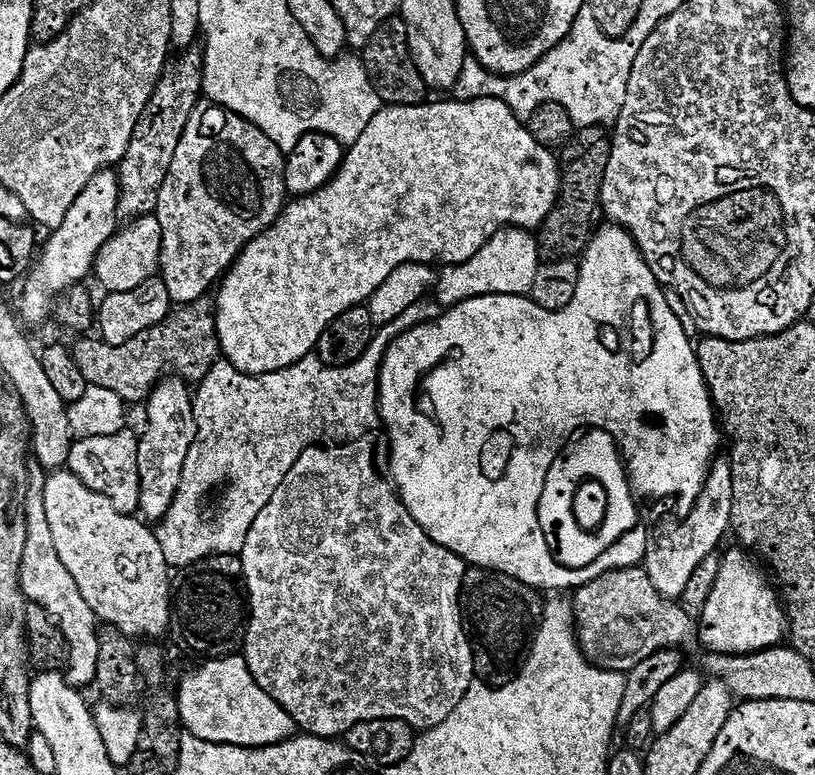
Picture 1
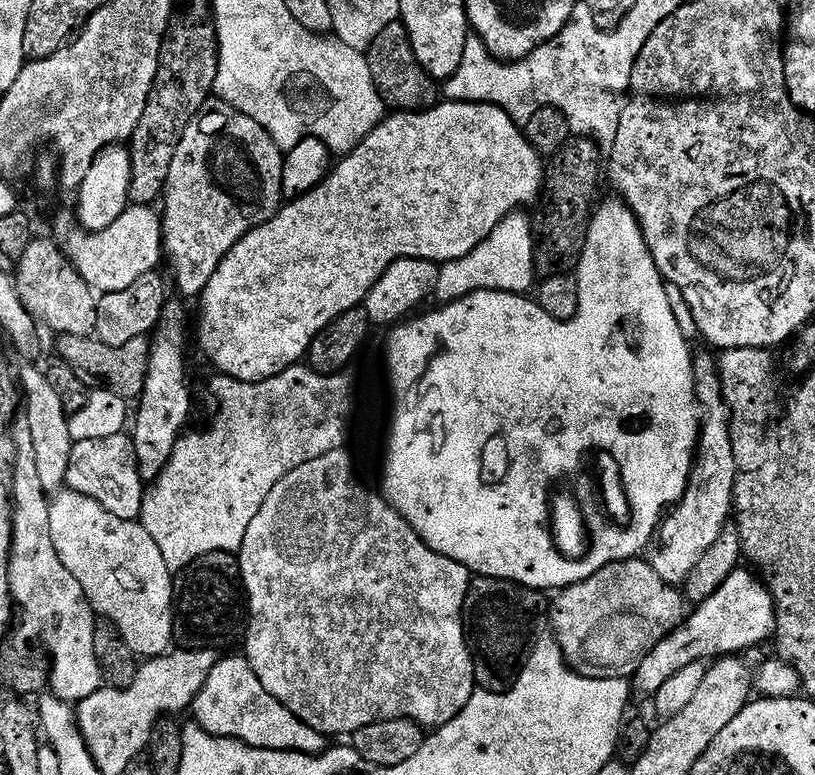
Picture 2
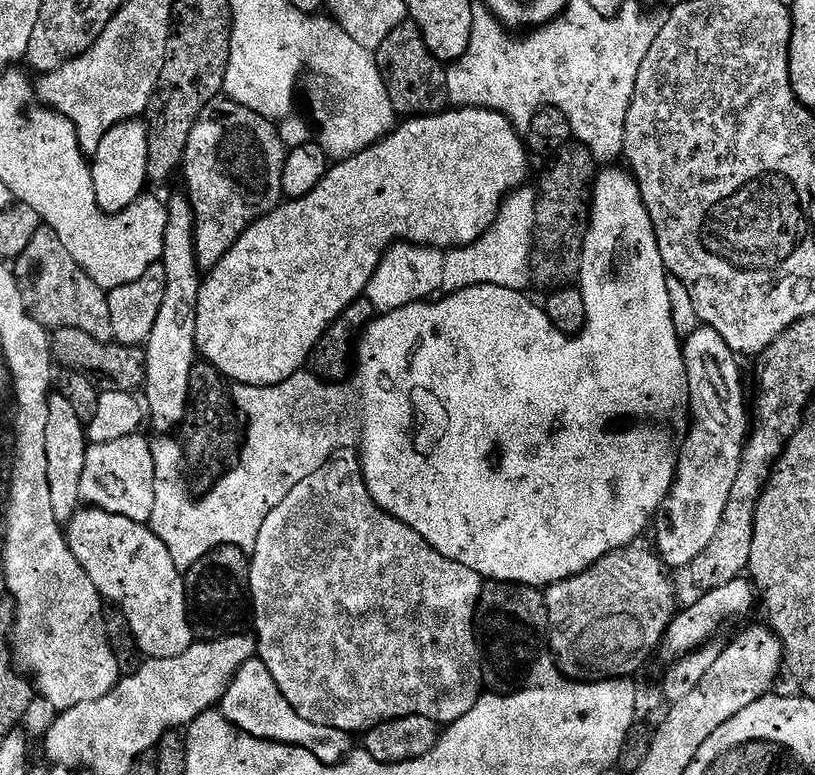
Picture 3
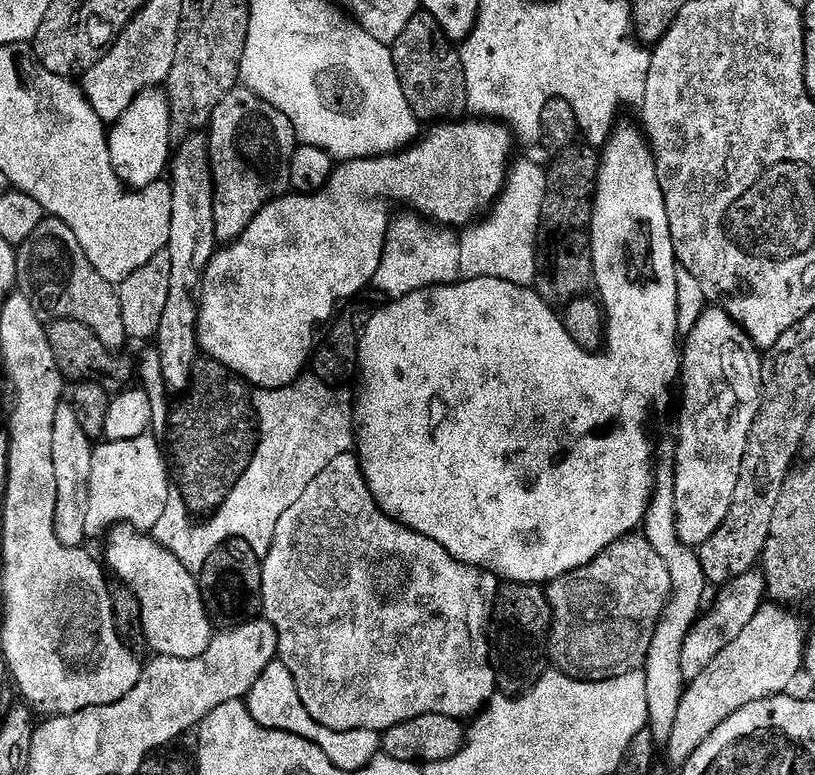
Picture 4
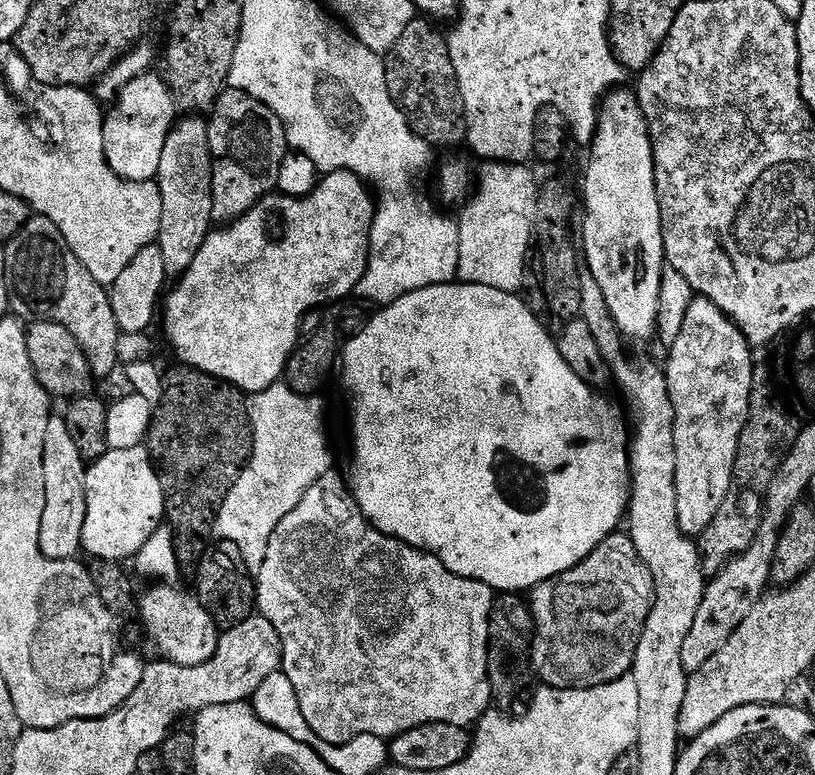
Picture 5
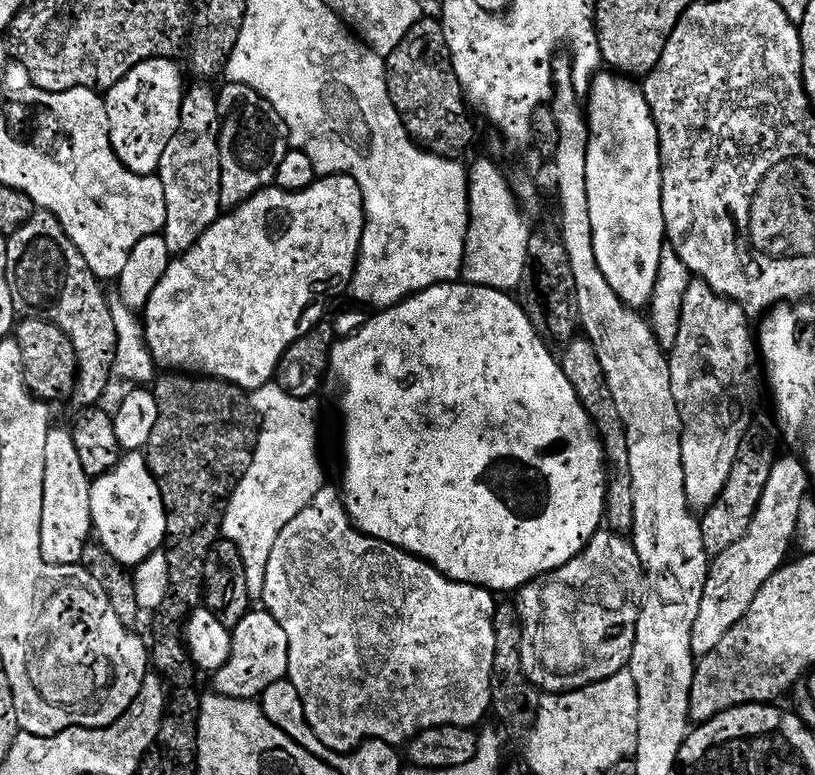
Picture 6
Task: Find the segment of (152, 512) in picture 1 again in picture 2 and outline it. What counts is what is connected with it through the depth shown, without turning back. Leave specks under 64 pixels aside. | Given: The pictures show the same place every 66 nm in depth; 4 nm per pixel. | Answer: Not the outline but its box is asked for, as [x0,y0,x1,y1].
[134,303,192,482]

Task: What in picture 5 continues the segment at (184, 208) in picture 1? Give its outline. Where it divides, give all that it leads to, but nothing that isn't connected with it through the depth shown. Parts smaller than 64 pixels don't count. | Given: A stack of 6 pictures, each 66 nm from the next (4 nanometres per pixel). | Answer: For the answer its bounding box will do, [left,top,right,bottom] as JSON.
[208,87,290,222]

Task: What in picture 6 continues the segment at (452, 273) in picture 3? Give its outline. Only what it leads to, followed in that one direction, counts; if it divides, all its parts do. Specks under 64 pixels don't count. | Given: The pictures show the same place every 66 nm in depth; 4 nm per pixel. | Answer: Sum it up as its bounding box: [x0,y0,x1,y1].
[462,160,534,293]

